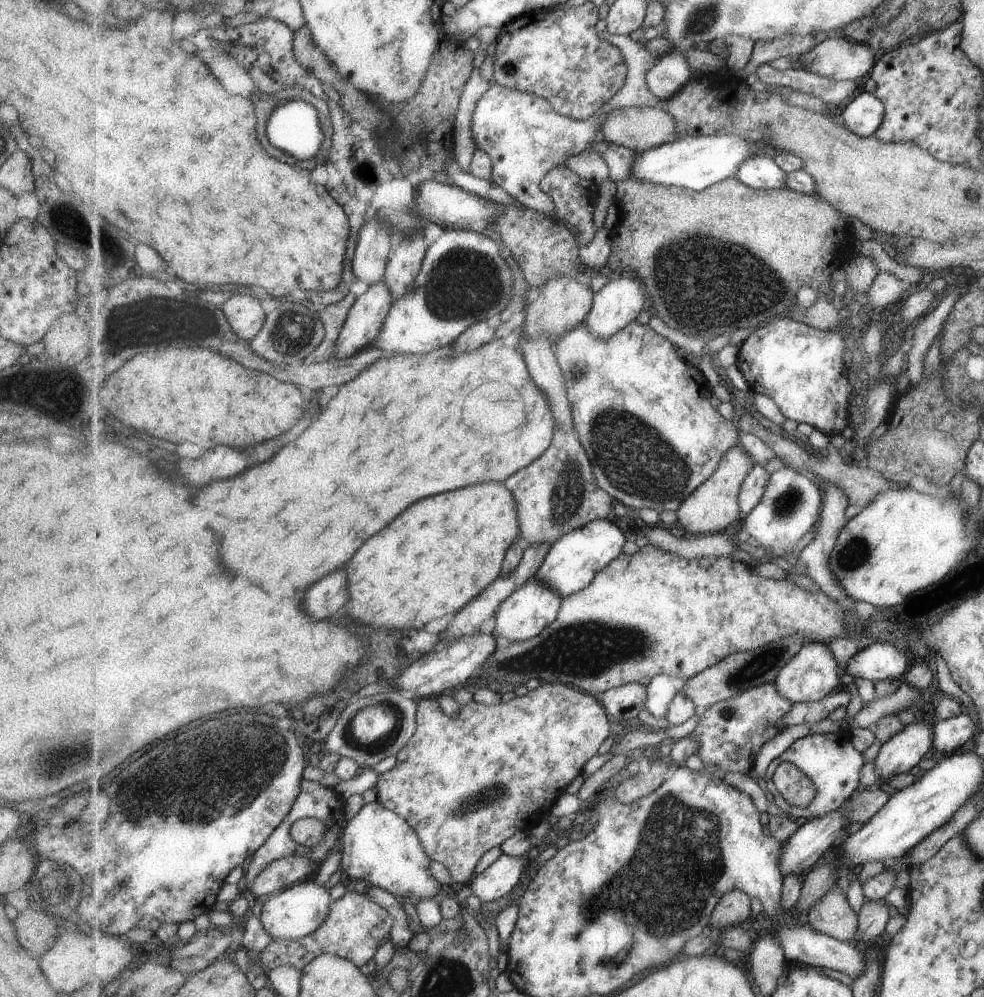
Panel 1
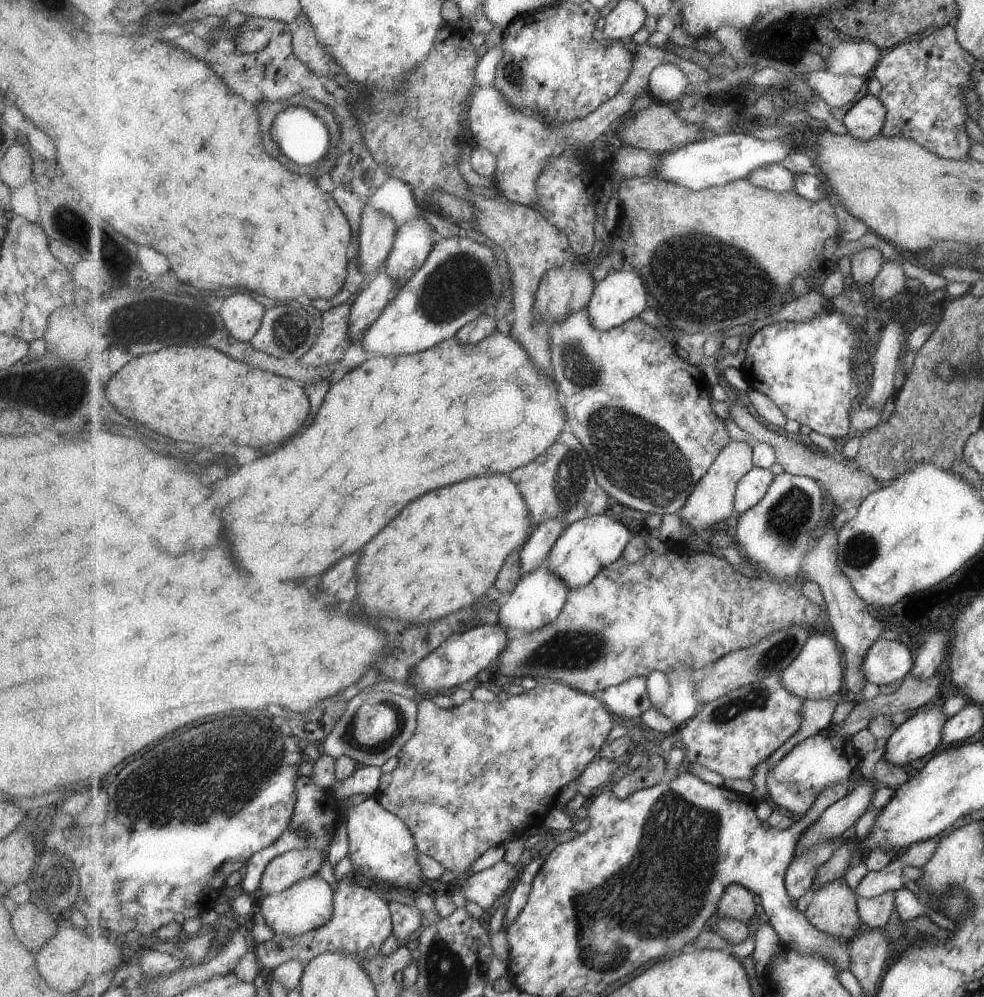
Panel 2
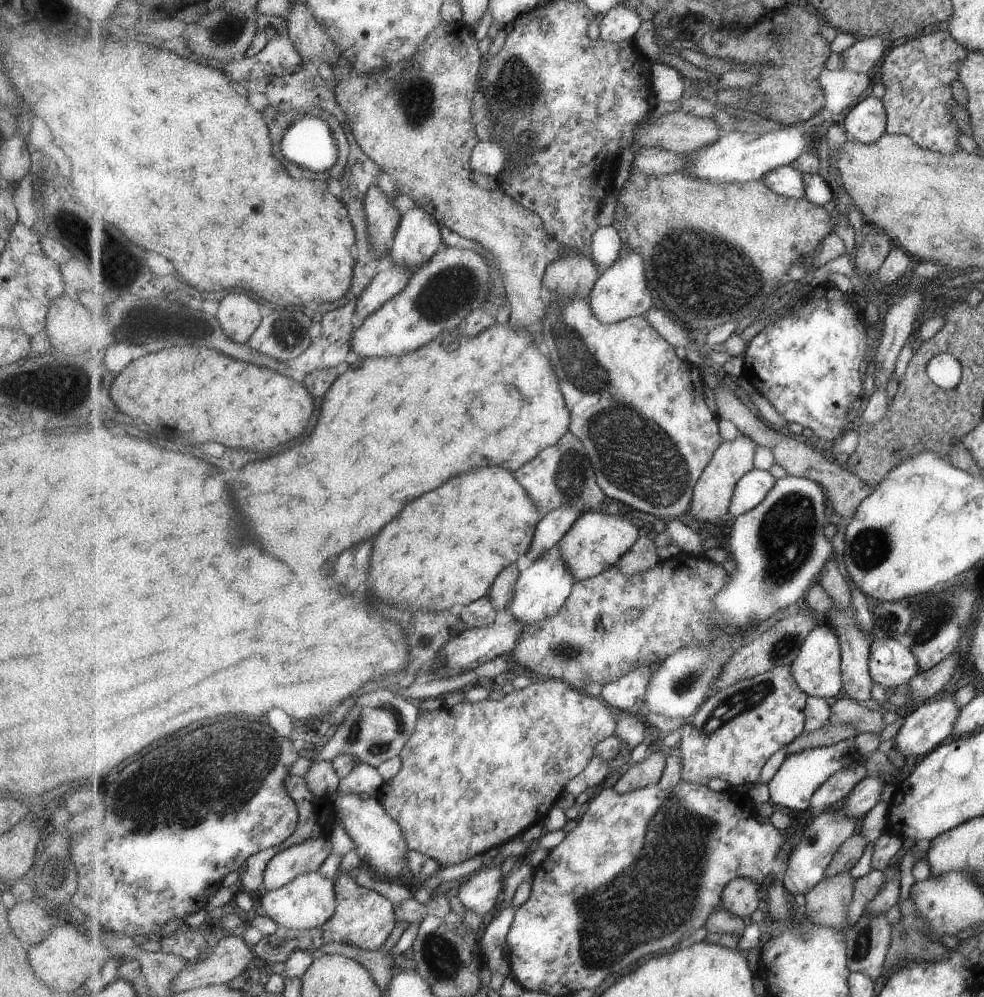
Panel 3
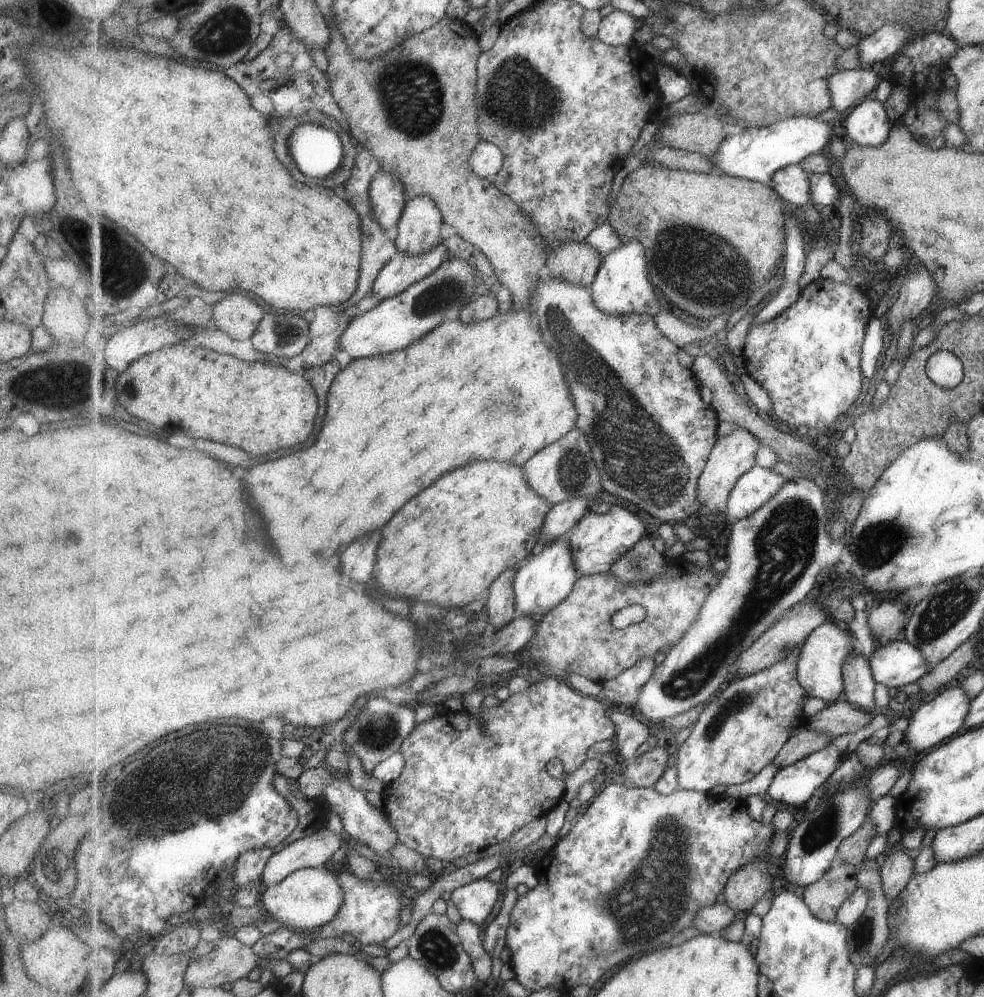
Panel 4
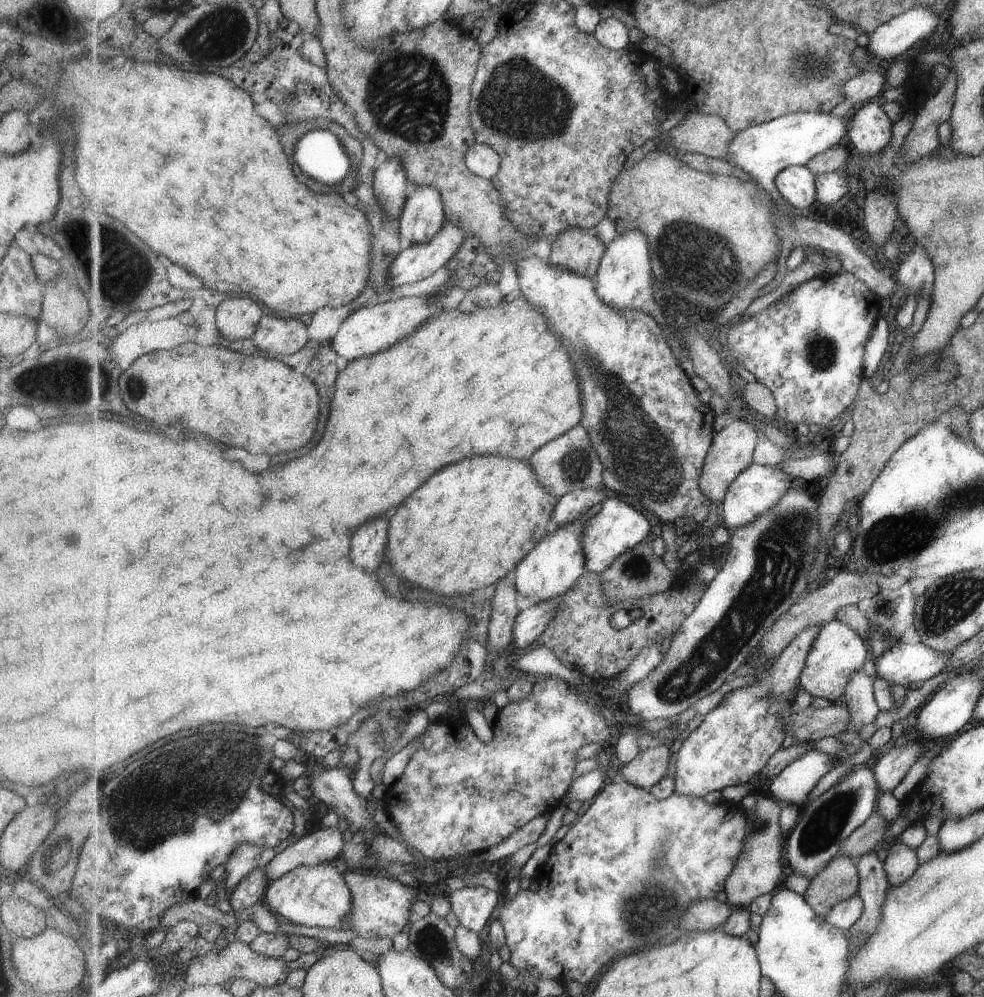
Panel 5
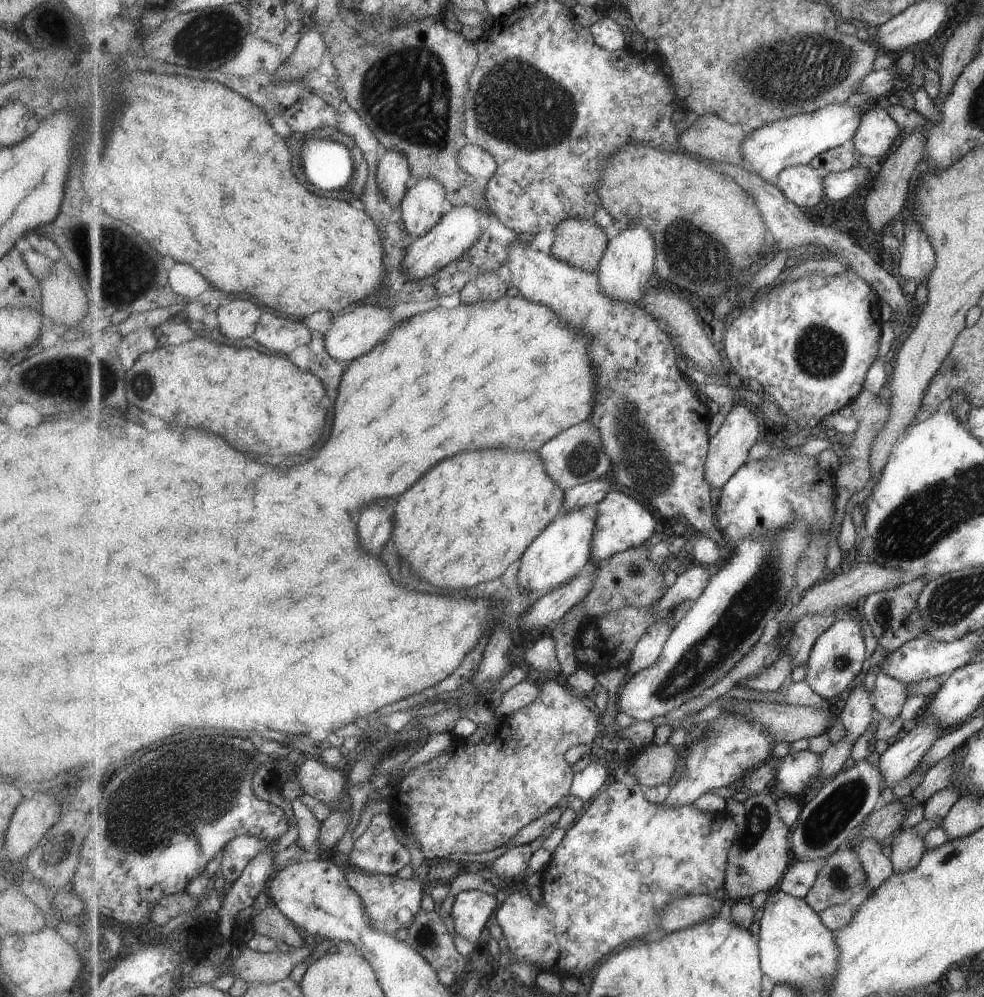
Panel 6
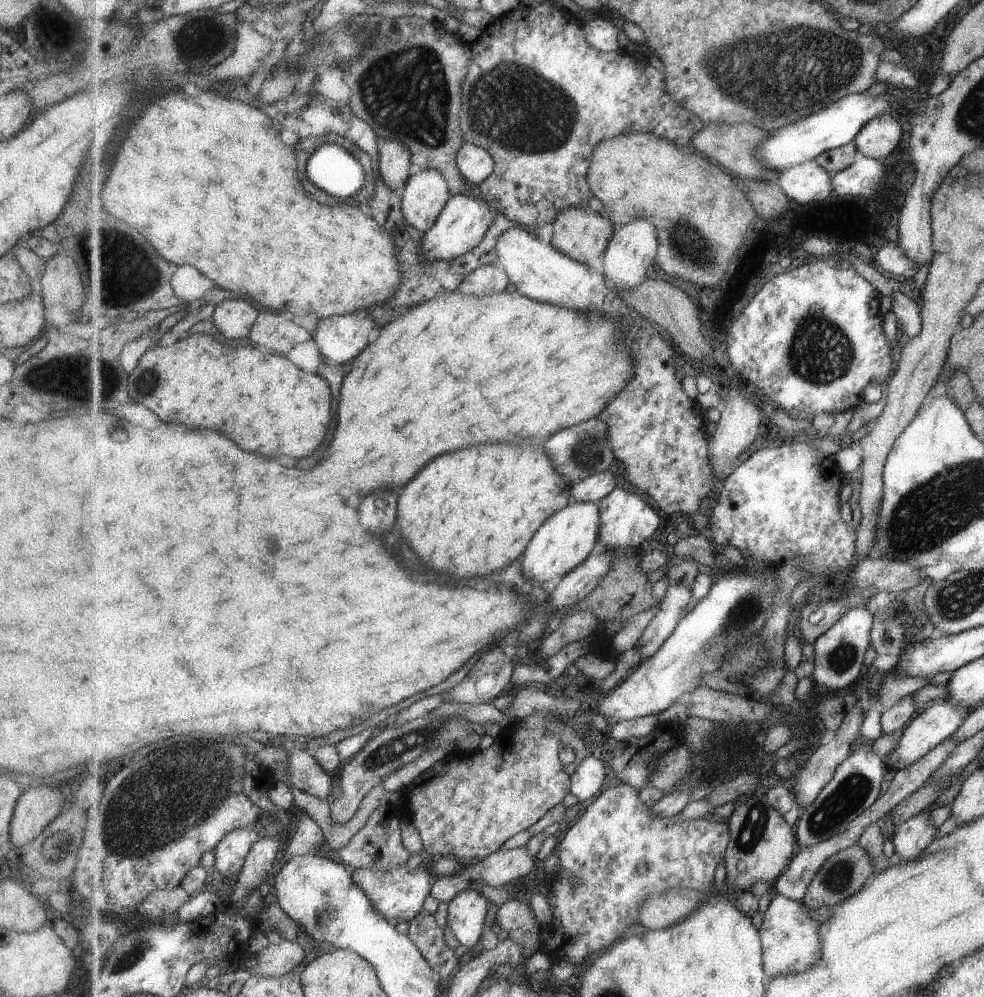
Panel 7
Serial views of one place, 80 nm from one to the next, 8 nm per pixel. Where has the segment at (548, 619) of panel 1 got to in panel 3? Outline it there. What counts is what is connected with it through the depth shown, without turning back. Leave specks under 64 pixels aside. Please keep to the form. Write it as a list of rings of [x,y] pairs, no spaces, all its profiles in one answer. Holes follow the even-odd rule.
[[[556,546],[545,554],[544,558],[539,558],[530,568],[522,571],[517,580],[515,600],[507,608],[515,621],[523,622],[527,626],[535,625],[535,622],[542,622],[555,616],[562,610],[563,604],[571,597],[575,586],[575,576],[571,574],[569,566],[563,562],[563,554]]]

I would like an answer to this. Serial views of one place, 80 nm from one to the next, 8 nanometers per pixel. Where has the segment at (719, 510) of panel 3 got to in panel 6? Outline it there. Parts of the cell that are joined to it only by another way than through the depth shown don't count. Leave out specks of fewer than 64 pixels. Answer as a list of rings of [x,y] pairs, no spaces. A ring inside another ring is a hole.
[[[735,400],[732,409],[729,411],[722,423],[718,433],[710,438],[710,450],[708,453],[708,462],[706,466],[707,482],[711,482],[713,488],[721,488],[727,485],[735,474],[747,465],[751,448],[755,446],[759,438],[759,422],[757,422],[757,409],[750,406],[747,402]]]

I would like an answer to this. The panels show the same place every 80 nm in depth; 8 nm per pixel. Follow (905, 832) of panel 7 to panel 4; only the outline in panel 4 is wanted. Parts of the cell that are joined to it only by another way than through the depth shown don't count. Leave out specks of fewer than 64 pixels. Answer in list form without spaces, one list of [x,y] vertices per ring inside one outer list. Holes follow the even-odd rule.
[[[894,845],[881,867],[883,888],[885,888],[885,894],[890,902],[907,885],[913,874],[913,867],[914,860],[909,857],[907,850]]]

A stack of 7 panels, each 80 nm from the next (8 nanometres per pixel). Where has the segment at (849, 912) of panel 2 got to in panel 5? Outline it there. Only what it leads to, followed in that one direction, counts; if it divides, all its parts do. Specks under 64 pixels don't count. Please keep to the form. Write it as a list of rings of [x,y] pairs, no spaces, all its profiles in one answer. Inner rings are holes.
[[[838,855],[815,876],[804,896],[819,915],[827,916],[833,906],[860,892],[861,874],[853,858]]]

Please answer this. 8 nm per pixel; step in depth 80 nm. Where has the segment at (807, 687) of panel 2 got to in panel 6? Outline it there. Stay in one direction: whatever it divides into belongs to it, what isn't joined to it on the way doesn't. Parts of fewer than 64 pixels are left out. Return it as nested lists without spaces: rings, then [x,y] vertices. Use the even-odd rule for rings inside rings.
[[[859,609],[853,610],[847,619],[837,620],[827,632],[816,641],[807,665],[806,680],[809,686],[821,697],[836,701],[836,697],[845,692],[851,682],[863,673],[867,661],[866,637],[863,620],[866,620]]]

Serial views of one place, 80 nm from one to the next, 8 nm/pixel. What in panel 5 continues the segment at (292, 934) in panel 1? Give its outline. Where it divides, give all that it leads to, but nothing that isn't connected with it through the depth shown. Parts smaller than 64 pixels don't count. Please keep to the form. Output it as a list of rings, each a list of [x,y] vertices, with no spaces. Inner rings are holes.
[[[330,861],[301,865],[280,879],[270,881],[264,901],[275,914],[294,924],[343,930],[351,928],[348,918],[354,912],[354,896],[344,874]]]

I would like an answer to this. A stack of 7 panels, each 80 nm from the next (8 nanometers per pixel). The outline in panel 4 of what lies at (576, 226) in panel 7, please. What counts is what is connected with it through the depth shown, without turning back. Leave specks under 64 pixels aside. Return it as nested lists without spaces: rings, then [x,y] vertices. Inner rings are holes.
[[[587,242],[555,243],[548,256],[546,274],[553,279],[589,287],[594,284],[603,261],[602,254]]]

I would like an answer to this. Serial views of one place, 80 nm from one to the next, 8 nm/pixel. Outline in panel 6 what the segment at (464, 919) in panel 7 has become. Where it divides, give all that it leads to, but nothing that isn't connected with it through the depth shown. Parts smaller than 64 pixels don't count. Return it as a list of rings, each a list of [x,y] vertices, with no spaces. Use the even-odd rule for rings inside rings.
[[[467,890],[450,901],[448,911],[454,921],[456,933],[477,944],[497,906],[499,907],[499,900],[493,894]]]

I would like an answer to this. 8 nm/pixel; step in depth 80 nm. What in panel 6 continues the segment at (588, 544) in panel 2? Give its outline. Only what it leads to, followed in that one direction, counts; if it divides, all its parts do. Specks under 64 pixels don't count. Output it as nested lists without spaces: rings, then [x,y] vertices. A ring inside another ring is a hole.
[[[619,491],[611,492],[598,505],[598,522],[593,534],[593,548],[591,548],[590,563],[595,562],[601,566],[608,562],[615,554],[648,544],[657,528],[657,520],[653,516],[651,508],[645,508],[635,499]]]

